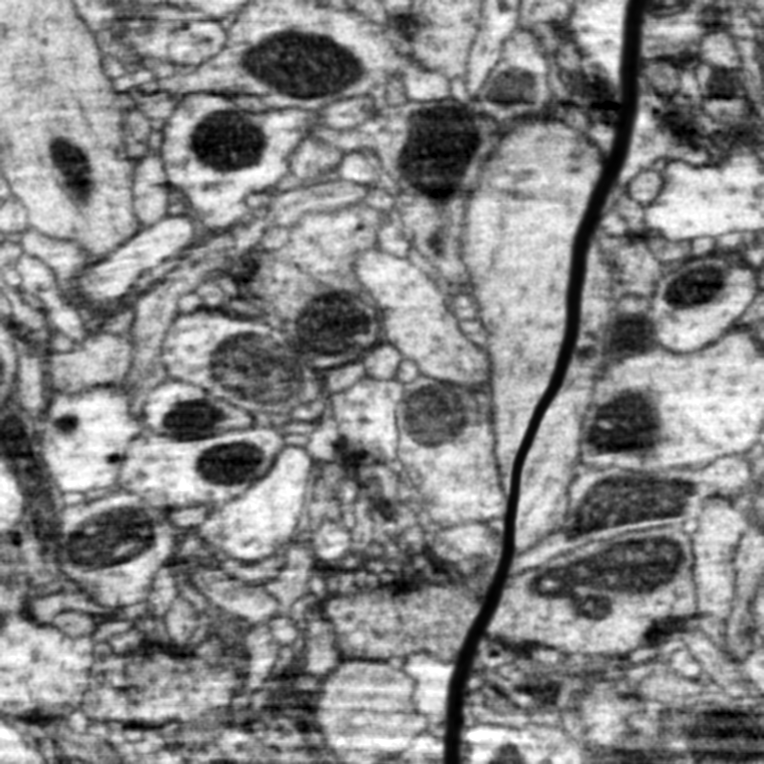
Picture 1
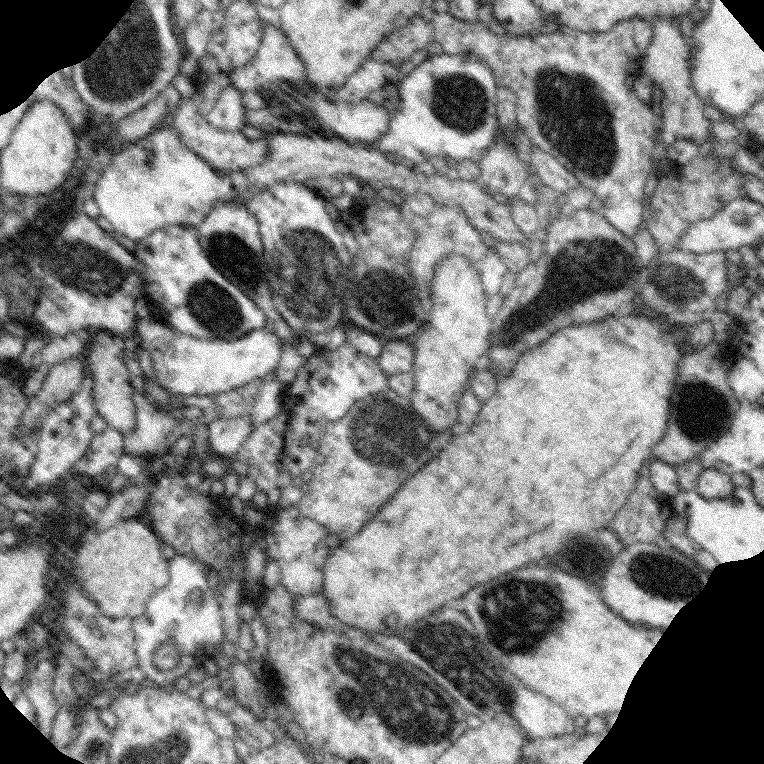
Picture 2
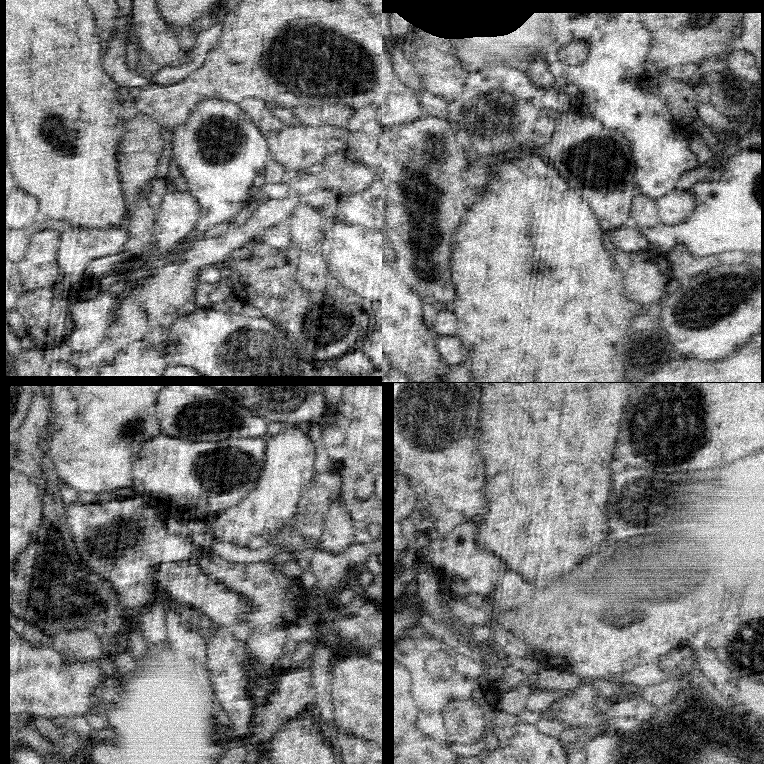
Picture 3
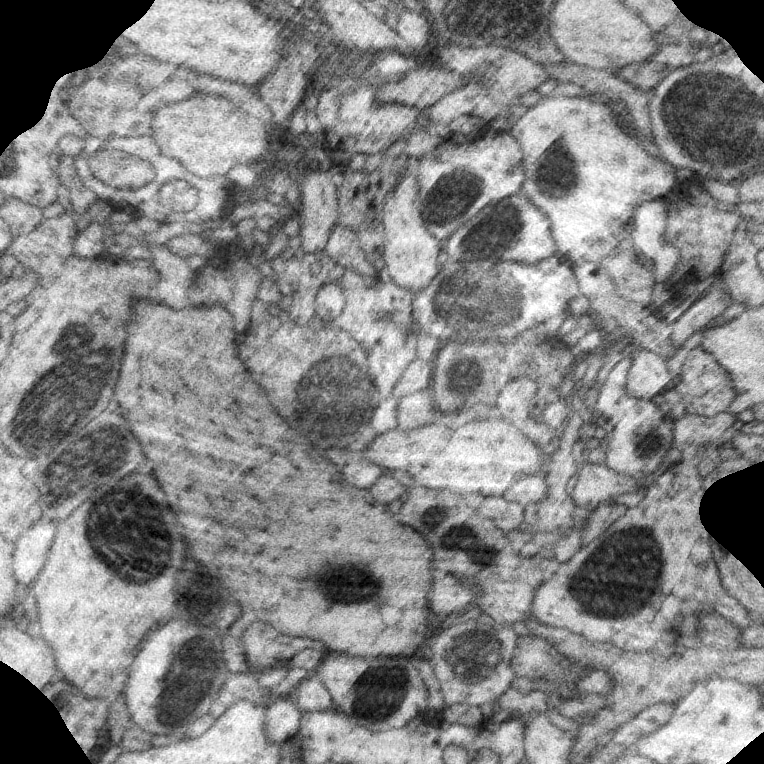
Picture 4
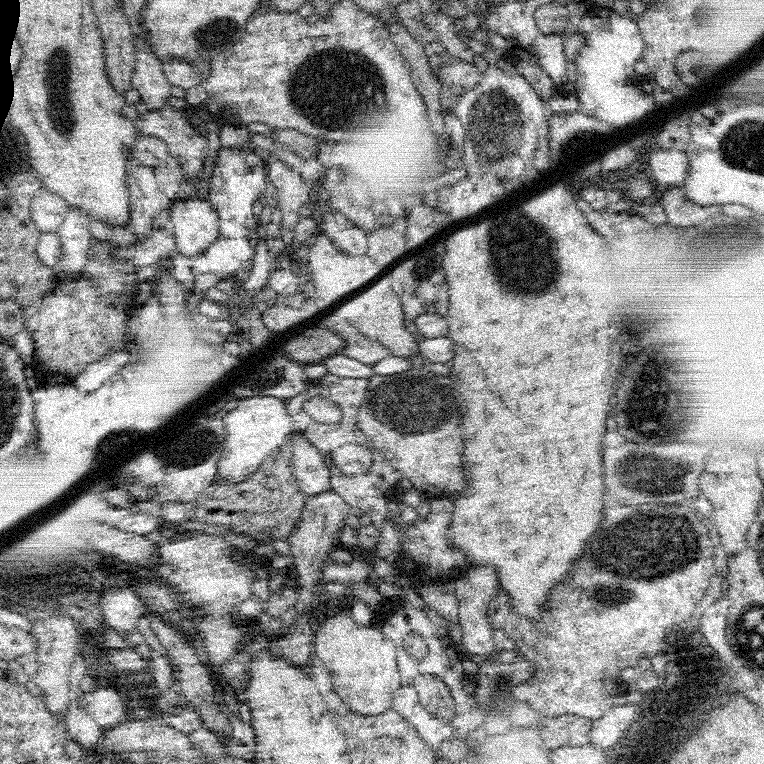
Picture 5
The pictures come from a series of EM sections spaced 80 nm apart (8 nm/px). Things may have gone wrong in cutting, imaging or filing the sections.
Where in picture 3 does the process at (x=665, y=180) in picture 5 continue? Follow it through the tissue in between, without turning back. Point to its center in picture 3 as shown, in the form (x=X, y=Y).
(x=673, y=208)

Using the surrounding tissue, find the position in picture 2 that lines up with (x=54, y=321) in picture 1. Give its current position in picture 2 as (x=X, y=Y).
(x=216, y=87)

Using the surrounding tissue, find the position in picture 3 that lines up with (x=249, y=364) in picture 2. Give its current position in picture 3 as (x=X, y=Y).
(x=293, y=476)

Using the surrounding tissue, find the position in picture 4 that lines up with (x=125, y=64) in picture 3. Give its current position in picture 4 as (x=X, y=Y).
(x=760, y=441)

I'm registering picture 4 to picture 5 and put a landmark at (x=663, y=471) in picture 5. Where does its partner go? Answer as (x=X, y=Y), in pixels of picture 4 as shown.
(x=75, y=471)

